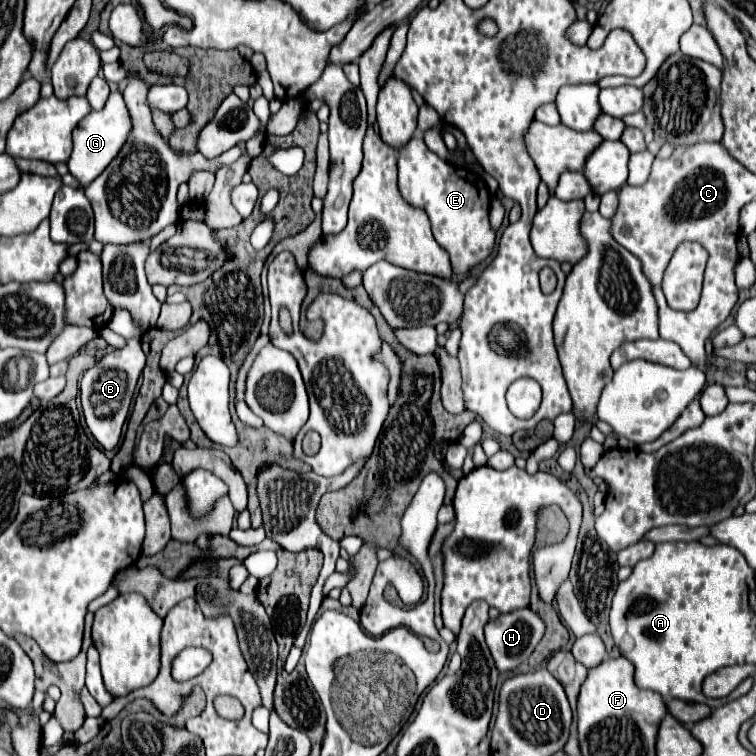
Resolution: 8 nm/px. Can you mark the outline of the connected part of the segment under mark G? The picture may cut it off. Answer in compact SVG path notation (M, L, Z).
M115 90L115 92L111 92L103 110L97 110L97 112L91 112L89 116L85 116L79 122L79 126L73 130L73 154L67 160L69 172L81 184L85 184L85 186L91 184L109 166L109 162L117 156L117 152L121 152L121 144L125 144L131 130L133 130L133 122L131 122L125 98L119 90Z

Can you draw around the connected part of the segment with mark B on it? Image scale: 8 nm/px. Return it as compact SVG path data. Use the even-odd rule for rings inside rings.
M129 340L125 348L109 352L81 378L81 402L83 402L85 422L103 450L113 450L119 442L121 428L123 422L127 420L137 381L143 368L145 368L145 354L141 350L141 344L139 340L137 342ZM95 412L101 412L101 416L97 416Z

